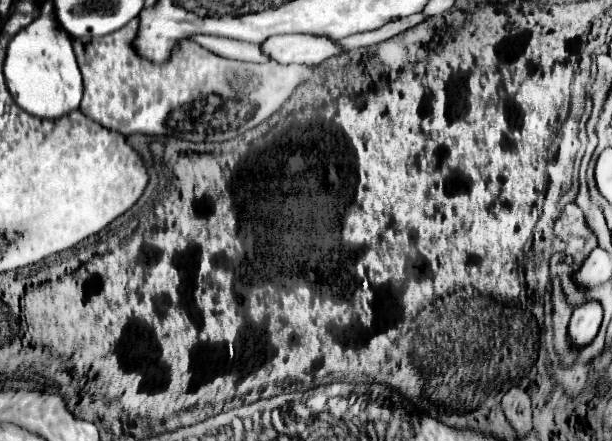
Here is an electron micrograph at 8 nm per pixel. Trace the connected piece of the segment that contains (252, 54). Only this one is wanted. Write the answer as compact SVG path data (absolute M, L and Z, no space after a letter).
M194 35L192 41L208 49L210 53L222 55L226 59L248 61L248 63L268 63L270 61L270 57L262 51L262 45L256 45L256 43L246 43L246 41L216 37L216 35Z

